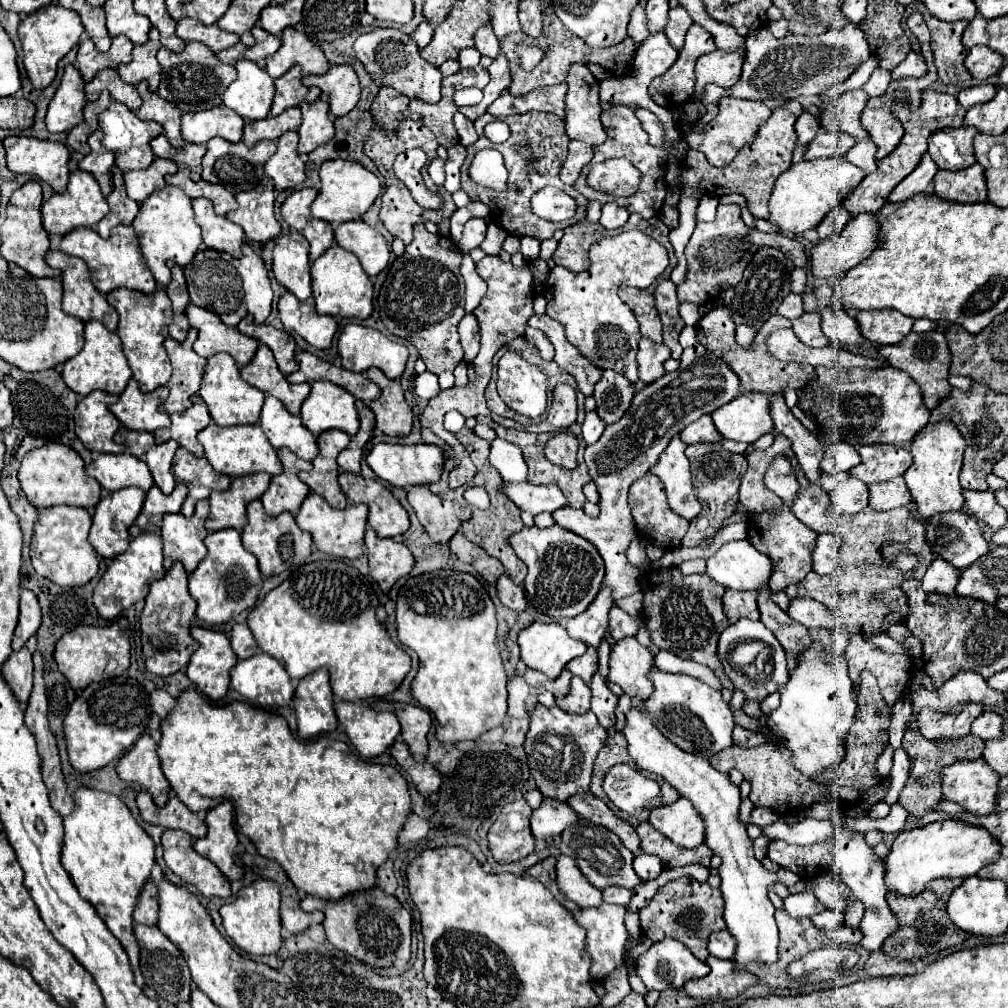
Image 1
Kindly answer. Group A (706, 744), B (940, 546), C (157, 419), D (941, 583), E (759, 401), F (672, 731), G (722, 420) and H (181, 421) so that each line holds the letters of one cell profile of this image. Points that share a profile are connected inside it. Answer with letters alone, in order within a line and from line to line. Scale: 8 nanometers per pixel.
A F
B
C
D
E G
H

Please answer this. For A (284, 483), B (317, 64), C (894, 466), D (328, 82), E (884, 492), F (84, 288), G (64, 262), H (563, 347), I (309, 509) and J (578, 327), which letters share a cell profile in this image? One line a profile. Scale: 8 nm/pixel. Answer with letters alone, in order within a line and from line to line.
A
B
C
D
E
F G
H
I
J

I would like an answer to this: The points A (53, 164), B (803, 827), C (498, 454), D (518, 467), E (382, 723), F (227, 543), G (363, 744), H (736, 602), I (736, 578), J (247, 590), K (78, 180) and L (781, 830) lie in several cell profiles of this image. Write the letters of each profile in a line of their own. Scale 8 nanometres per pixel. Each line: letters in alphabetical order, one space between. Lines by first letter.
A
B L
C D
E G
F J
H
I
K

